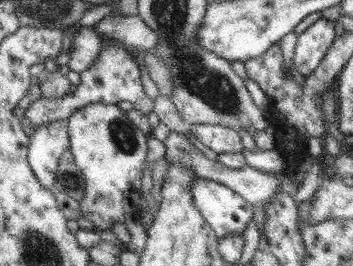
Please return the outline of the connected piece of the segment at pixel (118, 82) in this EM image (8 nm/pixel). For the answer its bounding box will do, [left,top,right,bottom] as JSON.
[24,41,154,129]

